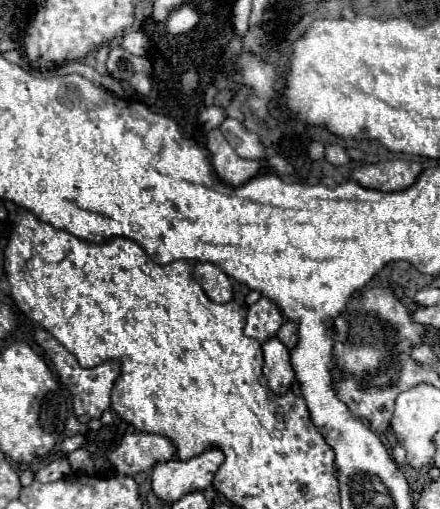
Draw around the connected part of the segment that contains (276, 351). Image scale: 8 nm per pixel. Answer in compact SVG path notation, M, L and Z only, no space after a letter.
M269 338L267 342L261 344L261 348L265 358L263 372L267 384L275 394L283 394L287 386L295 380L295 374L291 372L291 364L289 364L289 350L277 338Z

